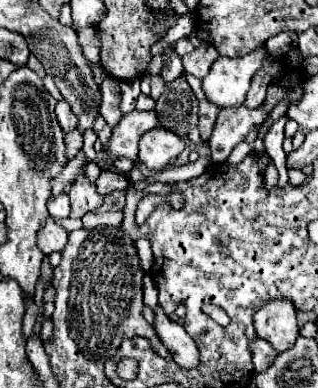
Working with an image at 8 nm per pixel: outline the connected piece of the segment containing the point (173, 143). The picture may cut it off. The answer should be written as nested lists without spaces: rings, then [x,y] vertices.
[[[155,126],[139,142],[139,162],[145,164],[151,172],[163,170],[169,160],[179,156],[185,150],[183,138],[175,132],[163,130],[163,126]]]

